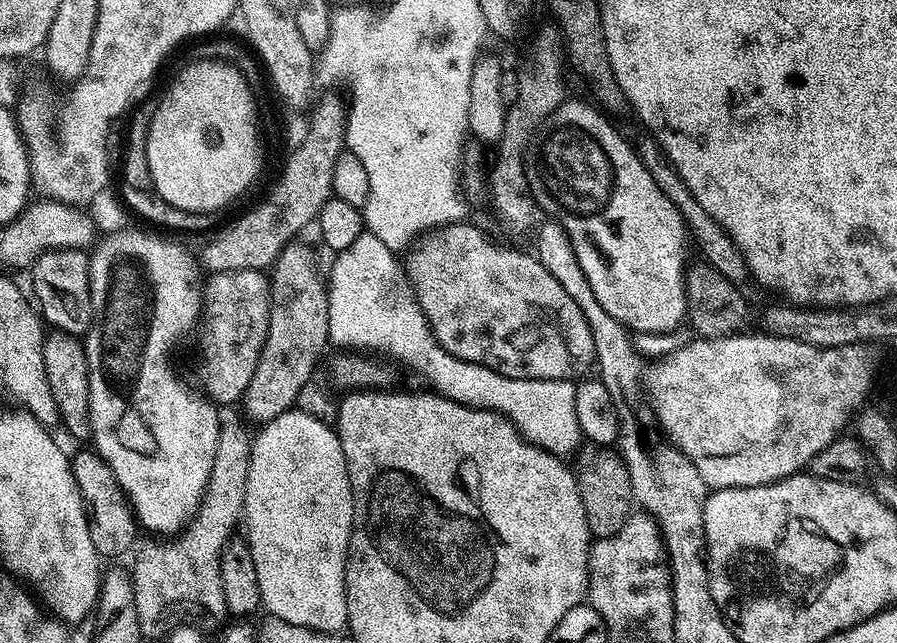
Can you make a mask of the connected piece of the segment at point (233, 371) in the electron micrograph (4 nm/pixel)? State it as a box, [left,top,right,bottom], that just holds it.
[196,270,270,406]

